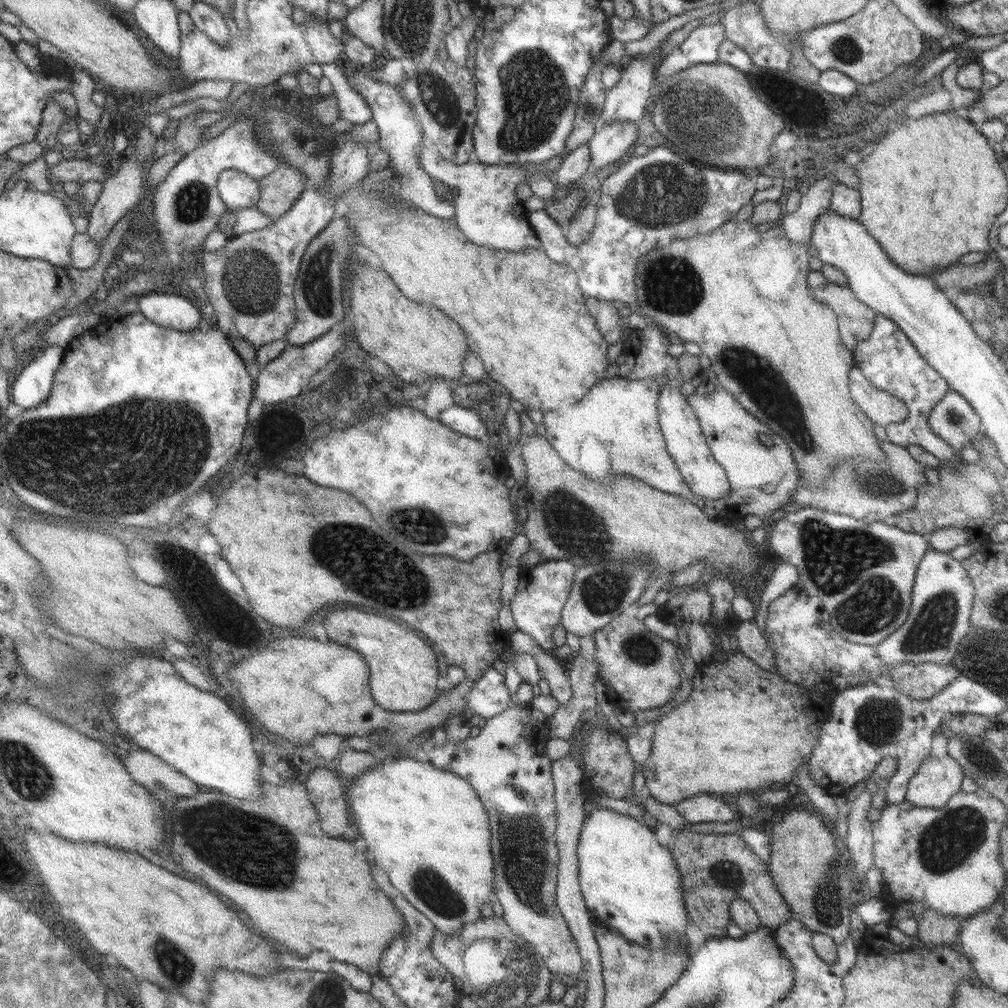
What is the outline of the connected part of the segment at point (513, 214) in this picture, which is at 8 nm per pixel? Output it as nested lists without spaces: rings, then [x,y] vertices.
[[[421,146],[415,156],[419,160],[419,166],[431,178],[439,180],[449,188],[457,188],[457,195],[451,198],[454,206],[454,220],[457,223],[457,229],[469,242],[483,248],[509,252],[517,252],[524,248],[540,248],[540,240],[527,223],[527,211],[522,201],[515,197],[515,188],[528,180],[530,172],[539,172],[544,175],[541,171],[542,163],[535,163],[535,166],[531,163],[528,166],[485,165],[473,164],[473,162],[451,164],[440,158],[433,146],[431,148]]]

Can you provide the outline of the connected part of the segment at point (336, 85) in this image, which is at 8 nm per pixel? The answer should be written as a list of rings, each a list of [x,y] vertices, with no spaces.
[[[323,63],[320,68],[333,86],[332,96],[337,101],[339,119],[352,125],[371,121],[371,111],[367,103],[350,88],[346,76],[340,71],[339,64]]]

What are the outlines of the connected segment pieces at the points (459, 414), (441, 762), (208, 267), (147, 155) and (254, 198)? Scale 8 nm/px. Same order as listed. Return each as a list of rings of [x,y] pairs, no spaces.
[[[453,405],[441,412],[440,421],[455,432],[469,438],[486,440],[487,428],[479,415],[475,414],[473,407]]]
[[[527,703],[524,707],[516,707],[513,704],[509,704],[505,711],[489,718],[485,721],[485,725],[480,728],[480,731],[475,737],[466,737],[464,740],[458,743],[449,742],[446,740],[443,746],[438,747],[435,745],[431,737],[427,737],[424,741],[421,740],[419,750],[423,751],[429,758],[435,768],[441,770],[448,770],[453,774],[459,775],[464,778],[477,793],[478,798],[482,802],[486,813],[488,814],[488,821],[490,824],[490,847],[491,856],[493,857],[493,886],[494,894],[493,901],[499,902],[502,906],[503,914],[501,918],[504,923],[511,929],[511,932],[520,940],[530,943],[536,950],[540,960],[545,963],[548,971],[553,975],[562,975],[578,977],[583,970],[583,961],[578,951],[577,943],[573,938],[572,932],[569,930],[565,919],[562,917],[559,907],[556,905],[556,878],[557,878],[557,862],[558,862],[558,850],[556,847],[555,827],[556,827],[556,804],[554,799],[554,784],[550,773],[549,760],[545,755],[545,742],[551,739],[550,733],[550,721],[551,716],[544,716],[535,707],[532,707],[530,703]]]
[[[343,143],[331,156],[331,170],[324,189],[304,188],[289,212],[273,225],[227,239],[226,245],[216,251],[205,251],[201,258],[201,273],[205,272],[203,278],[211,304],[217,312],[233,318],[239,334],[255,349],[283,339],[294,326],[296,302],[293,290],[301,256],[310,240],[331,222],[336,198],[366,176],[370,156],[371,150],[365,144]]]
[[[147,124],[140,130],[140,135],[136,142],[135,153],[123,162],[119,170],[109,176],[104,181],[104,191],[101,193],[99,200],[93,206],[90,214],[87,233],[97,244],[103,245],[109,238],[117,222],[121,220],[129,210],[134,209],[139,204],[139,200],[144,195],[145,170],[154,163],[158,157],[155,154],[155,144],[157,144],[157,134],[151,130]]]
[[[233,168],[220,174],[218,189],[225,207],[232,212],[255,207],[262,195],[259,179]]]

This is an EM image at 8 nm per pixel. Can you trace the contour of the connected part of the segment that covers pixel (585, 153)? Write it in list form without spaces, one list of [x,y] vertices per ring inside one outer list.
[[[581,144],[577,148],[562,156],[562,162],[558,169],[552,171],[549,180],[557,186],[567,186],[575,180],[585,180],[589,172],[587,167],[590,164],[589,148],[586,144]]]

